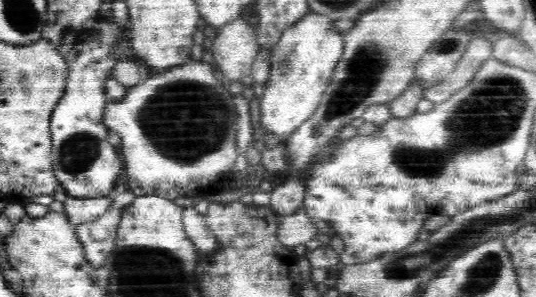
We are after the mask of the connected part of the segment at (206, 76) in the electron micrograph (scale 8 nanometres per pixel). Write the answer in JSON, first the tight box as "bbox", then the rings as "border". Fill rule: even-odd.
{"bbox":[100,59,242,201],"border":[[[193,59],[158,75],[143,76],[136,85],[127,87],[125,95],[122,99],[118,99],[118,101],[107,98],[104,101],[104,109],[100,111],[100,121],[104,122],[106,128],[109,130],[112,129],[114,133],[118,133],[122,141],[120,153],[124,155],[124,163],[126,163],[123,169],[123,182],[127,189],[130,187],[130,191],[133,191],[137,196],[156,194],[170,201],[180,199],[180,197],[194,198],[194,195],[204,197],[204,195],[210,195],[210,193],[214,194],[214,191],[222,190],[230,179],[230,171],[242,165],[240,149],[238,149],[238,143],[236,143],[236,133],[238,133],[236,121],[238,121],[238,114],[236,112],[234,98],[235,95],[230,92],[227,82],[219,75],[213,63]]]}

